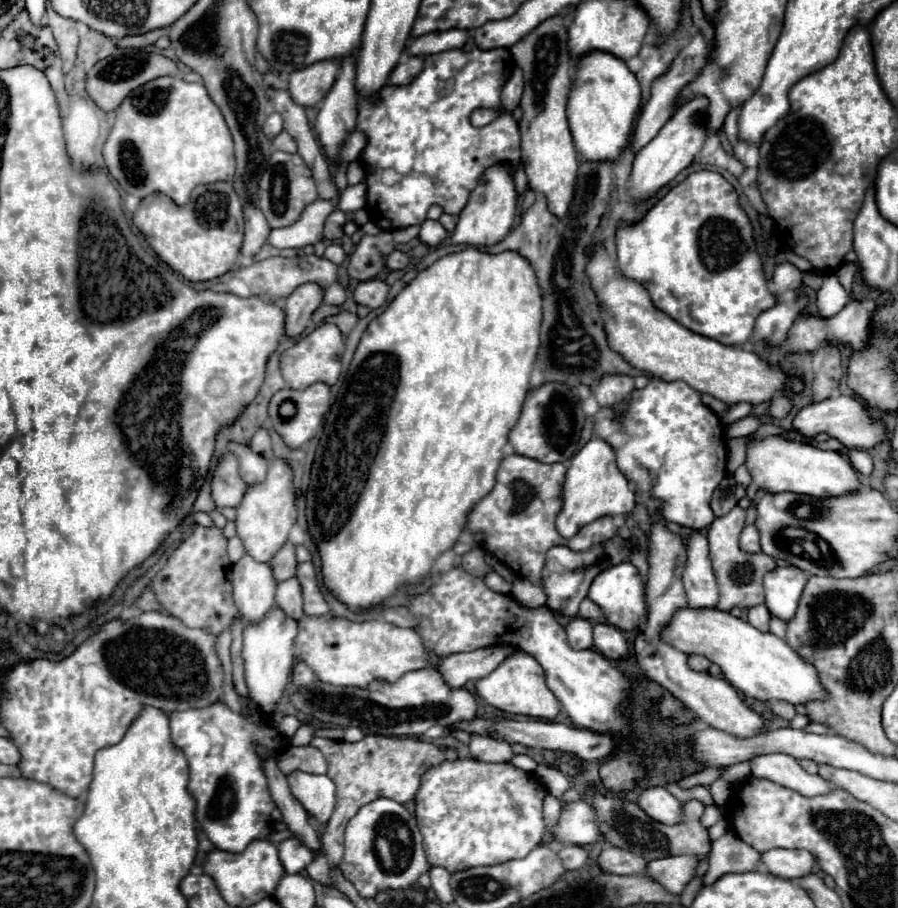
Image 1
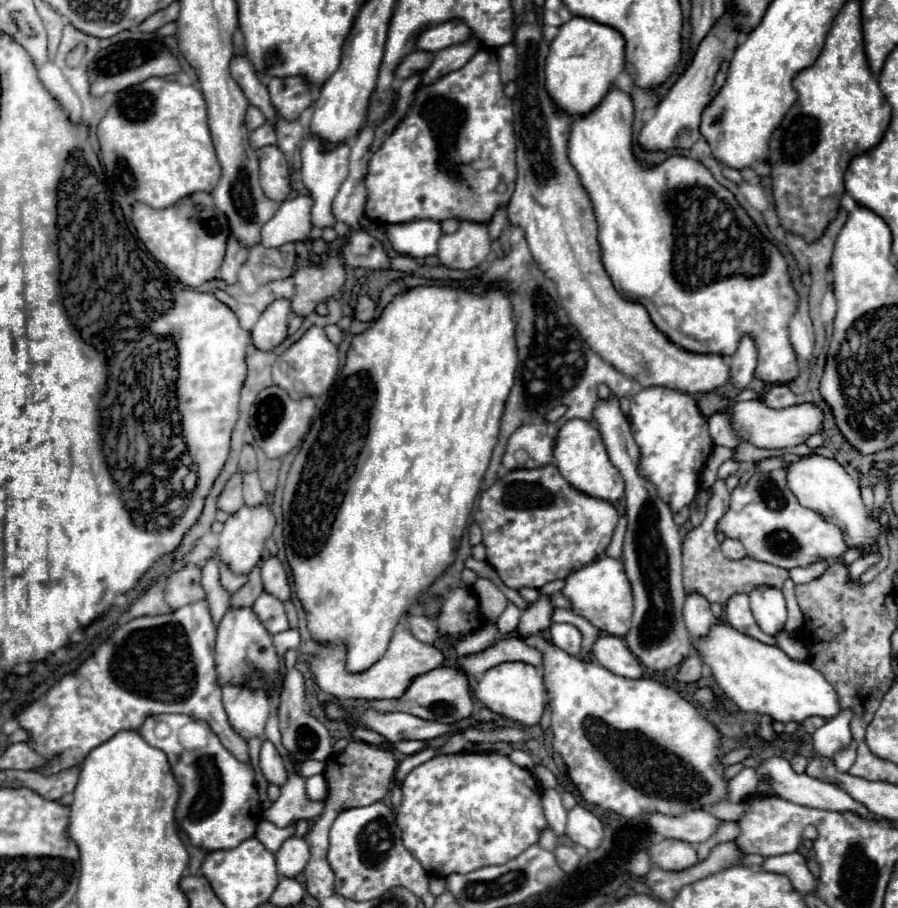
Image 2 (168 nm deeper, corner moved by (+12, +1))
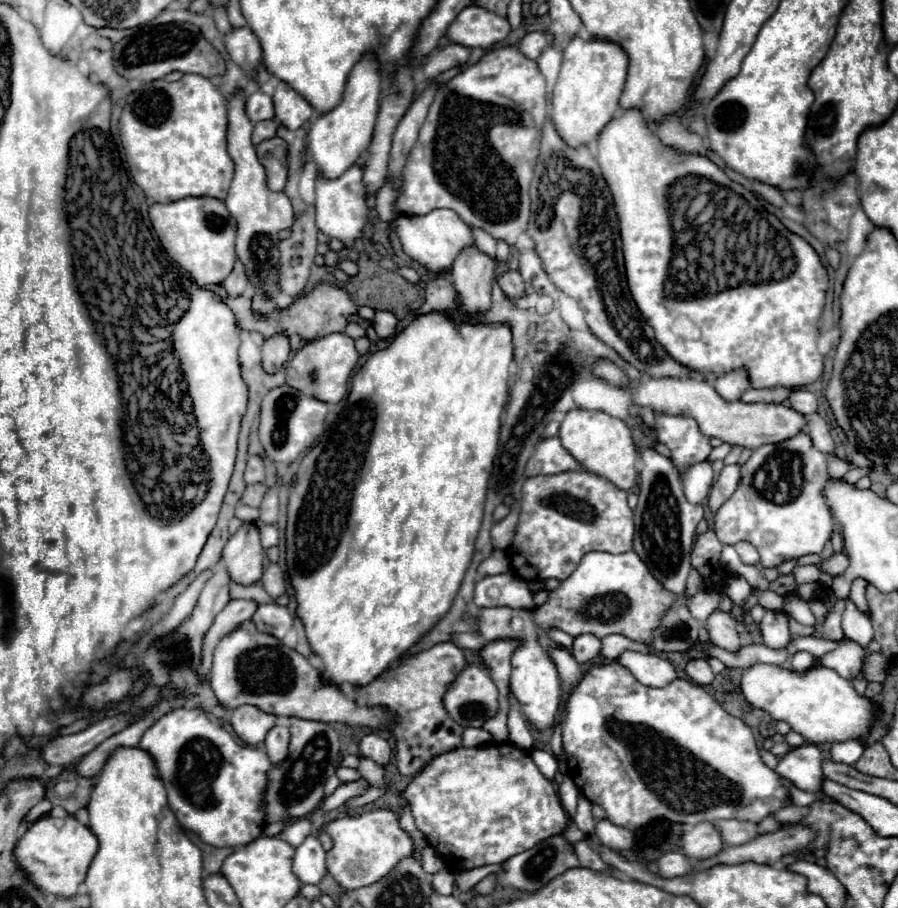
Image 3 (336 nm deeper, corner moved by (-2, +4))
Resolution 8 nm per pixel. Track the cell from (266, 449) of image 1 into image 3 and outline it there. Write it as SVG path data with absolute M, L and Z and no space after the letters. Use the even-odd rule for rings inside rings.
M252 455L248 459L248 467L246 467L246 473L244 473L244 481L250 485L250 483L262 483L264 481L264 475L266 475L266 469L264 469L264 461L262 457L258 455Z

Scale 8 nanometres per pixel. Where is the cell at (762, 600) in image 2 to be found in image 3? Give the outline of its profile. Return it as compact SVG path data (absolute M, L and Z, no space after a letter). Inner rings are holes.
M766 611L760 621L764 645L768 647L784 647L790 641L790 621L784 611Z

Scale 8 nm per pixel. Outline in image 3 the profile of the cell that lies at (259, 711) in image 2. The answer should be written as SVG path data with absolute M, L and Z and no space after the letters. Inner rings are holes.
M244 705L244 707L236 707L232 711L230 723L232 723L236 735L244 743L256 745L256 743L264 741L268 731L276 725L276 715L268 715L268 713L260 711L258 707Z

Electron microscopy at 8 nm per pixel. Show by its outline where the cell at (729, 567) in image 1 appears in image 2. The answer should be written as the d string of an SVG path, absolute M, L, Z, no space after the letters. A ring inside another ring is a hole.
M718 478L708 490L710 490L710 496L708 496L708 504L706 504L706 518L702 520L702 524L698 528L692 528L686 534L684 546L682 546L682 568L684 568L686 594L698 592L708 602L724 604L732 594L736 594L736 592L750 594L752 590L756 590L760 586L772 586L772 588L780 590L784 580L788 578L788 572L784 568L778 568L778 566L772 566L766 562L758 562L748 556L734 562L734 560L728 560L720 552L720 542L716 540L714 526L716 526L718 518L722 518L722 514L726 512L726 506L730 504L730 492L726 490L726 484L722 478Z

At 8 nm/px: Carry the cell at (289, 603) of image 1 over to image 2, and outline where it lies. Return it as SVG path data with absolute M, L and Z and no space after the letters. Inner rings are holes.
M264 592L254 602L252 610L258 616L258 620L262 622L262 626L270 634L278 634L278 632L288 630L288 618L286 618L286 612L284 612L284 604L278 598L274 598L272 594L266 594Z

